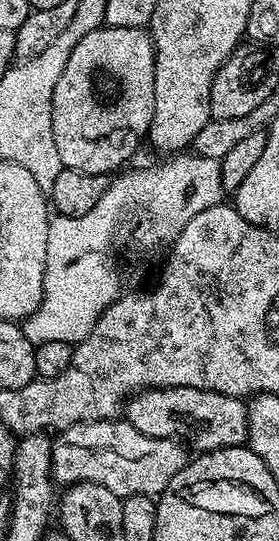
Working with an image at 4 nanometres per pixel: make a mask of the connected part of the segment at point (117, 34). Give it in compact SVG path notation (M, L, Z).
M101 26L99 30L90 32L90 36L82 36L78 44L74 44L74 52L70 52L70 60L66 60L66 68L62 68L62 76L58 76L58 84L54 84L54 100L52 101L52 127L54 128L54 144L58 148L58 156L65 170L77 170L87 174L111 175L112 170L119 171L124 161L145 141L148 129L154 116L154 64L156 51L152 48L152 36L144 28L114 28Z

